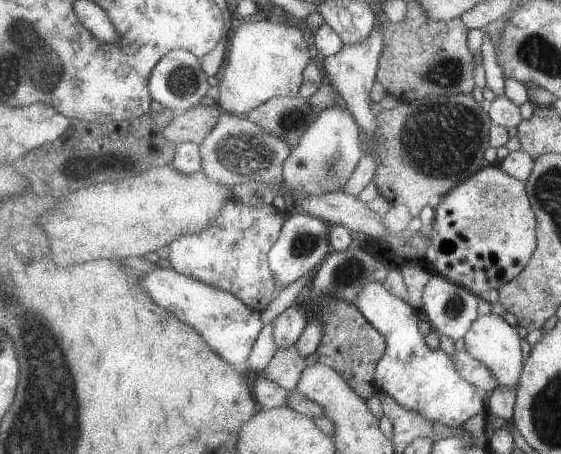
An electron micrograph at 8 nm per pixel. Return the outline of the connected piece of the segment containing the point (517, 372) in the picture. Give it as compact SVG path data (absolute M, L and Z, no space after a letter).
M497 314L480 315L471 330L464 336L465 348L477 359L486 364L504 387L517 387L522 380L525 358L521 348L521 336L517 327L505 322L503 316Z

